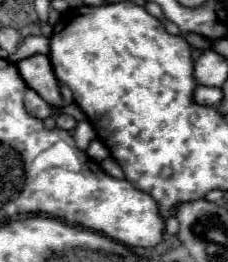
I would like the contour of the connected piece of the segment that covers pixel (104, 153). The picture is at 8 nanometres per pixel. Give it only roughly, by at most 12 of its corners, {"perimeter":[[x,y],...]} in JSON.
{"perimeter":[[91,142],[87,156],[97,162],[109,156],[109,150],[101,142]]}

